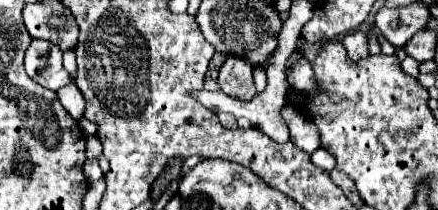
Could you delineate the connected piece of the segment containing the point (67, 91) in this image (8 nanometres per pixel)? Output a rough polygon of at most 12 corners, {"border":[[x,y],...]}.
{"border":[[74,82],[58,90],[64,110],[80,120],[84,116],[84,98]]}

